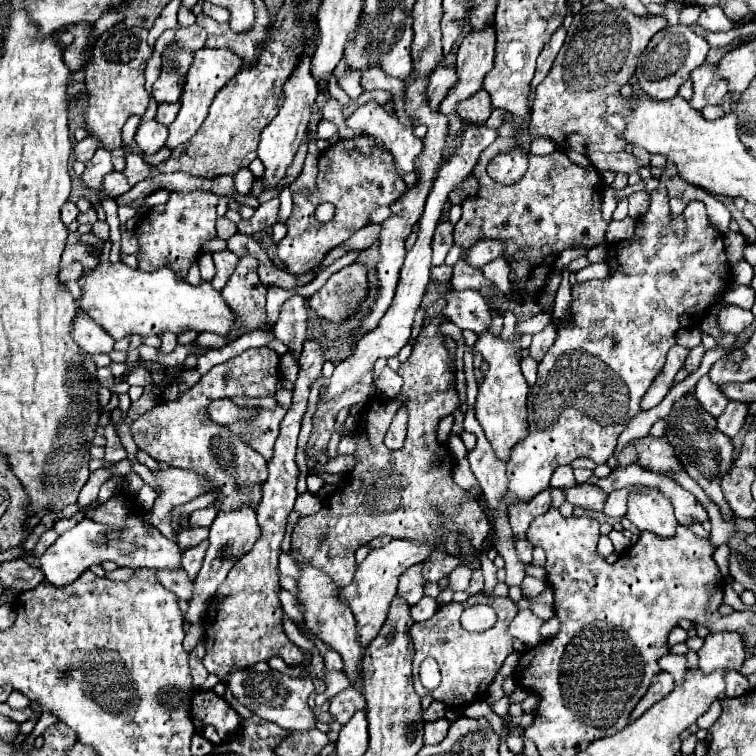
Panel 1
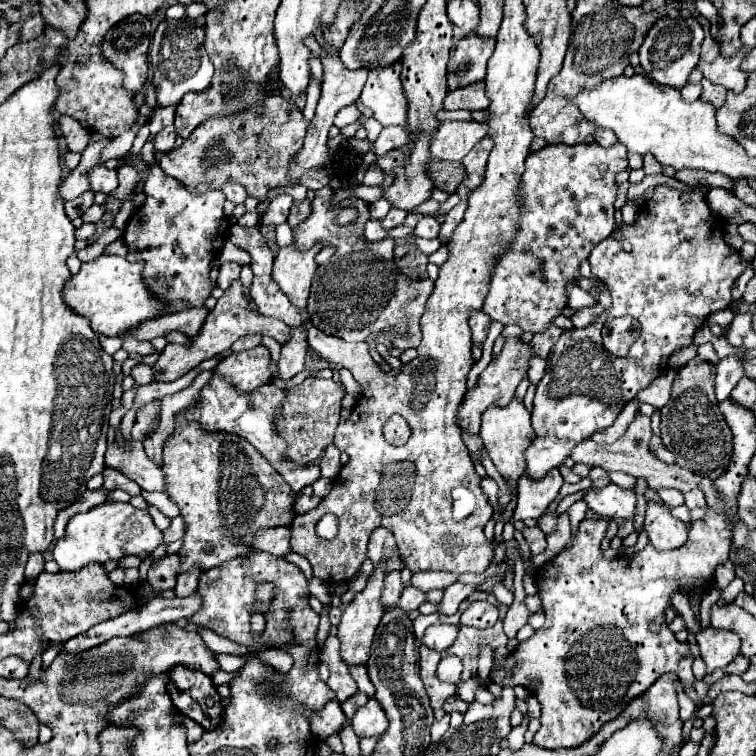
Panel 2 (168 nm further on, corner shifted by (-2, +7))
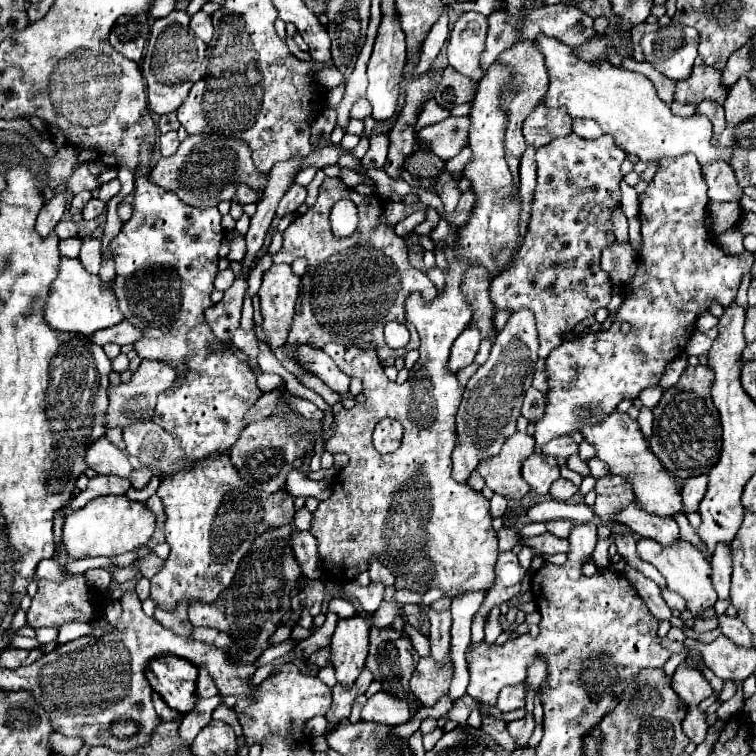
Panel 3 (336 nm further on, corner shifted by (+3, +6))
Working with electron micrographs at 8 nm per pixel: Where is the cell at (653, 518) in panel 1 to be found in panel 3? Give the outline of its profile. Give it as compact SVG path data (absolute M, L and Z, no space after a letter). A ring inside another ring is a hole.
M641 538L637 542L637 553L643 561L651 563L663 574L663 578L667 582L667 588L671 592L677 592L677 594L683 596L683 600L687 602L687 610L693 616L699 618L703 612L707 612L709 608L715 606L717 592L711 584L711 564L703 558L703 554L695 546L681 540L681 542L677 542L677 546L663 548L661 544L657 544L653 540Z

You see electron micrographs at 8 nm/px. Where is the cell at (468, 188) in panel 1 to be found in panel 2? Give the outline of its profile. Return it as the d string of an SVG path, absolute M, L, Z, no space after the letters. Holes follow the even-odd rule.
M432 159L428 165L428 173L430 173L436 189L446 191L446 193L456 193L458 185L466 177L466 169L462 163L442 161L442 159Z

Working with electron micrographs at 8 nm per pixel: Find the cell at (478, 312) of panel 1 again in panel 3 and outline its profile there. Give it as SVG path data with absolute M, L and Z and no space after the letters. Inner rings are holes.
M467 328L463 334L459 334L457 342L453 342L447 368L451 372L459 372L461 368L469 366L479 350L479 344L481 344L481 334L475 328Z

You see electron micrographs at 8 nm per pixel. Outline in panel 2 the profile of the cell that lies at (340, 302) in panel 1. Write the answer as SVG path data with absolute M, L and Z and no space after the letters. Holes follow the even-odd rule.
M322 187L316 191L316 197L312 201L312 215L294 229L294 239L301 251L306 251L313 247L318 241L323 247L338 247L332 259L318 267L314 281L312 281L312 291L308 299L308 315L312 325L320 327L328 335L342 337L346 341L366 341L372 333L390 329L396 339L394 347L400 351L418 347L420 343L420 317L424 313L424 305L434 289L434 283L424 279L420 283L410 281L404 277L394 261L392 261L392 251L394 251L394 241L384 239L384 241L366 241L364 239L364 223L370 219L368 215L368 203L362 199L350 197L344 199L338 207L330 207L332 199L332 189ZM342 209L356 209L358 219L350 225L338 225L336 217L340 215Z

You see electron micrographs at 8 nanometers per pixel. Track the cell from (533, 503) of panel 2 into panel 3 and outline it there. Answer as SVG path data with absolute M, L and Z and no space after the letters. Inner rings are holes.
M533 454L523 464L523 478L537 496L547 496L551 484L559 478L557 458L545 454Z

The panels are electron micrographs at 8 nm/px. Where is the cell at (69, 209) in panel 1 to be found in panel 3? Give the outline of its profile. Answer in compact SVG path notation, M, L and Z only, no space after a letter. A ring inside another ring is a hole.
M91 192L75 194L75 196L73 196L73 200L71 200L71 208L69 208L69 212L71 212L71 214L79 214L91 198L93 198L93 194L91 194Z

